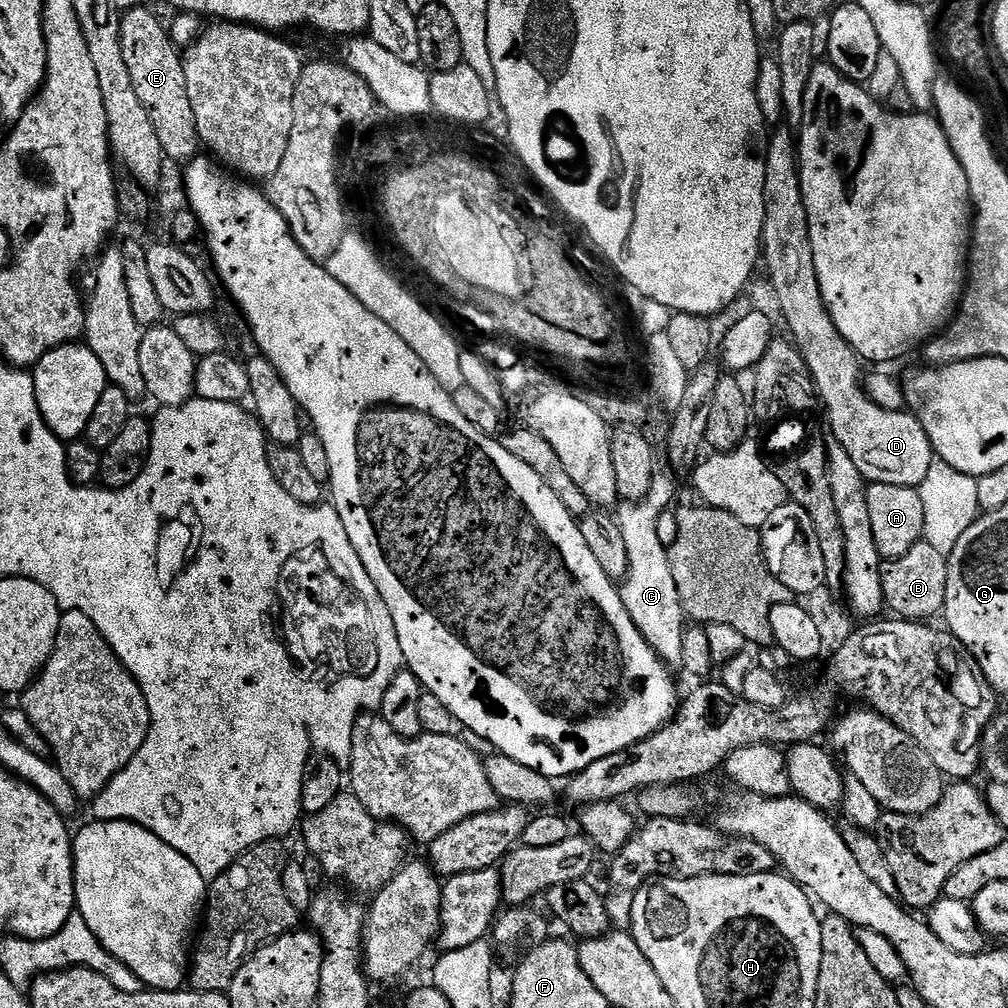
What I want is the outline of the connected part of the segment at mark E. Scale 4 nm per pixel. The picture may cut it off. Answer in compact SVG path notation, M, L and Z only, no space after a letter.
M147 6L127 9L121 15L122 22L122 58L126 58L126 70L130 70L130 82L134 82L134 90L142 106L146 106L146 114L150 114L150 122L154 122L154 130L158 133L158 142L162 142L162 150L169 161L195 160L201 151L200 135L194 122L194 106L190 106L190 90L186 90L186 70L181 49L172 40L171 31L151 12Z

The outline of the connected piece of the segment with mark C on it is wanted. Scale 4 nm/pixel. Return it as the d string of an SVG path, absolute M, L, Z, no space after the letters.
M668 470L657 471L646 498L619 505L620 512L615 513L616 523L622 530L628 551L628 575L622 581L620 597L642 638L653 648L669 666L682 664L682 640L686 629L684 608L678 598L678 586L674 586L674 574L670 574L668 550L658 539L656 520L661 512L673 507L672 499L676 496L676 484L673 473Z

